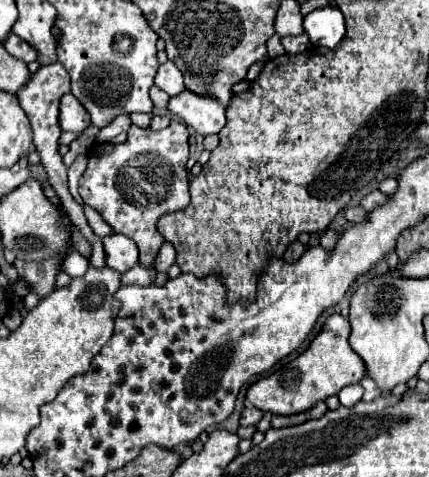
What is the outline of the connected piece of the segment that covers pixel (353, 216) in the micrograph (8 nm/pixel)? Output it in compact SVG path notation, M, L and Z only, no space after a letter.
M350 206L350 208L344 210L344 218L346 218L348 222L352 222L352 224L364 222L364 216L366 216L366 210L362 210L360 206Z

